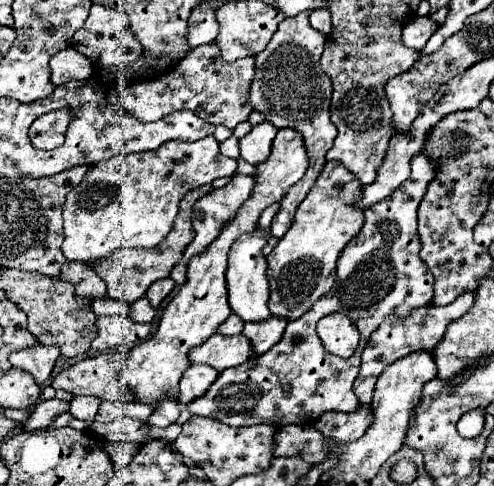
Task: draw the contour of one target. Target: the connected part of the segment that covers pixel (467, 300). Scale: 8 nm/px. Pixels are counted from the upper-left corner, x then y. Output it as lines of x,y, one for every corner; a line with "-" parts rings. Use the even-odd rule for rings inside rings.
465,292
461,294
455,302
451,302
449,306
423,306
413,310
411,316
407,316
403,322
383,322
383,326
379,326
379,330
375,330
375,334
371,334
365,350
363,350
363,360
361,360
361,370
359,376
355,378
353,384
353,392
359,398
361,404
369,404
373,398
373,390
375,390
375,382
379,378
379,374
393,364
395,360
411,354
411,352
423,352
423,350
435,350
435,346
439,344
439,340
443,338
447,326
461,318
475,302
475,292

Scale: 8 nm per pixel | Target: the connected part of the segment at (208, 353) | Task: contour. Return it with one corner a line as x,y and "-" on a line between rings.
213,334
207,342
189,350
191,364
207,364
217,372
239,366
249,358
253,358
253,352
249,340
243,334
239,336

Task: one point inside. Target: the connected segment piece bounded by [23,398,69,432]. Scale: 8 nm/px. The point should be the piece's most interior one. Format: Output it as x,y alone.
46,411

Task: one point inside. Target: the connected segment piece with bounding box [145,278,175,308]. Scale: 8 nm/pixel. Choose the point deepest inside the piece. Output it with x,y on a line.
160,290

